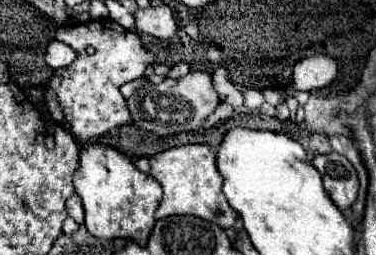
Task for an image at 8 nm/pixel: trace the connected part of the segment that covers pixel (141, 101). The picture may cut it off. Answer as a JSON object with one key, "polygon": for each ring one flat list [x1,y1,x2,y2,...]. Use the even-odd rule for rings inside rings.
{"polygon":[[191,71,187,73,183,79,165,79,159,85,149,83,145,89,137,89,129,99,129,111,135,119,135,123,145,129,151,131,155,135,171,135,171,133,187,133,193,129,199,129,207,117,219,107,221,99,219,93,215,91,211,73,207,71],[163,95,167,97,175,97,175,99,163,99]]}

